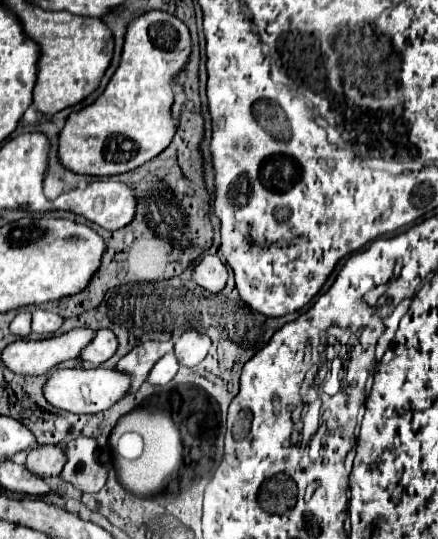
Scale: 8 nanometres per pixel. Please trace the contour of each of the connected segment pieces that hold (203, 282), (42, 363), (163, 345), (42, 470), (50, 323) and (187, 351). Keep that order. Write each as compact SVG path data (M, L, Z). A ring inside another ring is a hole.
M205 254L199 264L193 266L193 280L207 292L221 292L227 284L227 266L211 254Z
M75 328L69 334L49 340L17 340L3 352L3 364L15 374L45 374L59 362L77 358L95 336L91 328Z
M143 342L117 362L115 370L121 370L131 376L129 394L139 390L139 386L147 380L151 368L155 366L155 362L167 352L173 352L173 342Z
M63 444L55 446L39 446L29 452L27 456L27 468L33 474L39 474L43 478L47 476L59 476L65 466L65 450Z
M35 310L31 314L31 330L35 334L53 334L61 328L63 320L59 314L53 314L53 312L45 312L45 310Z
M187 330L179 336L175 342L175 356L181 366L197 366L209 352L211 340L207 334L201 334L197 330Z

